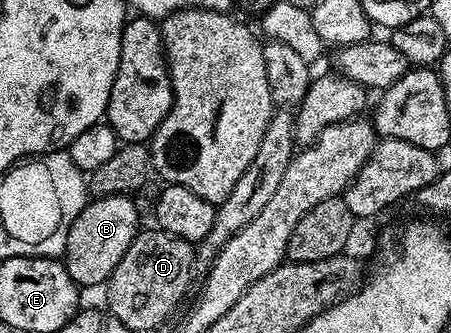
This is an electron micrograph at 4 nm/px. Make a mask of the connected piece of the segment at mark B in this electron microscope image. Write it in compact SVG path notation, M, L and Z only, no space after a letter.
M125 193L94 197L87 200L86 206L76 215L68 231L64 264L68 275L75 285L98 285L109 281L116 263L124 259L124 251L133 243L140 232L138 209L134 206L135 198Z

